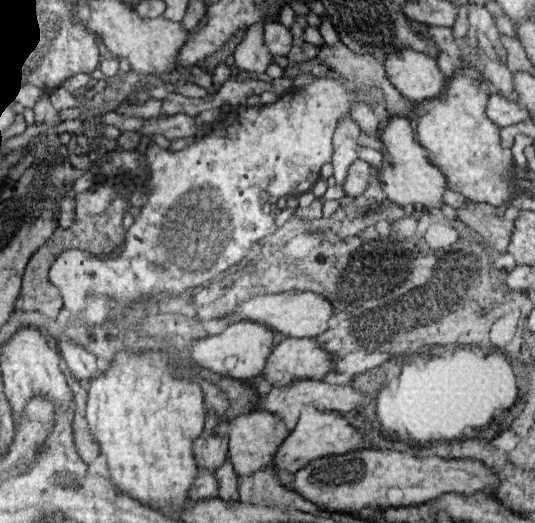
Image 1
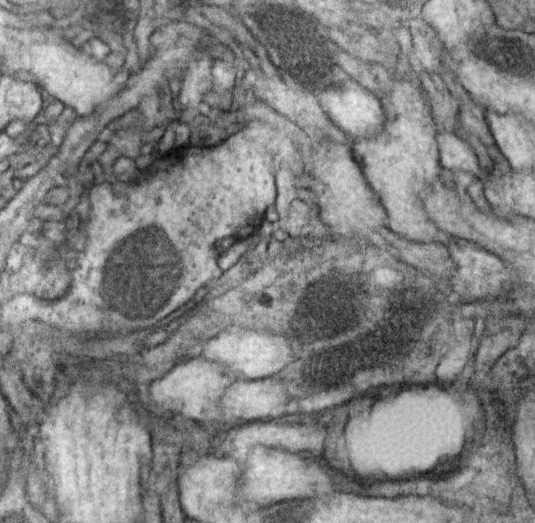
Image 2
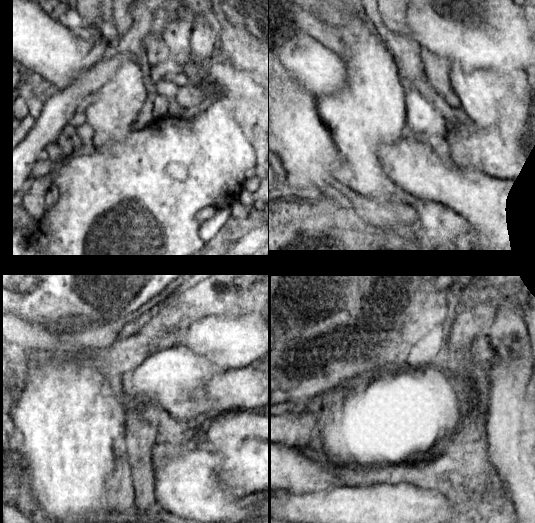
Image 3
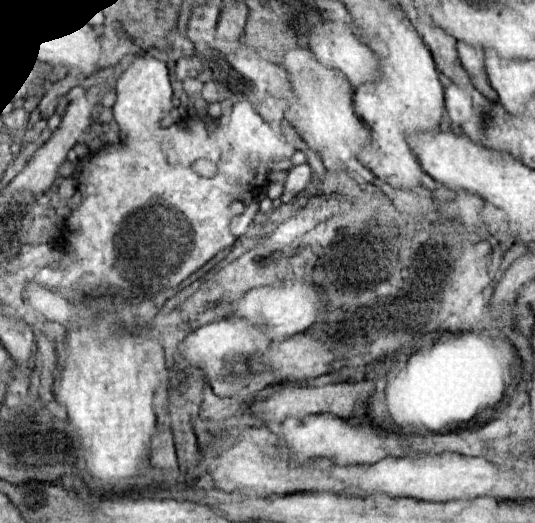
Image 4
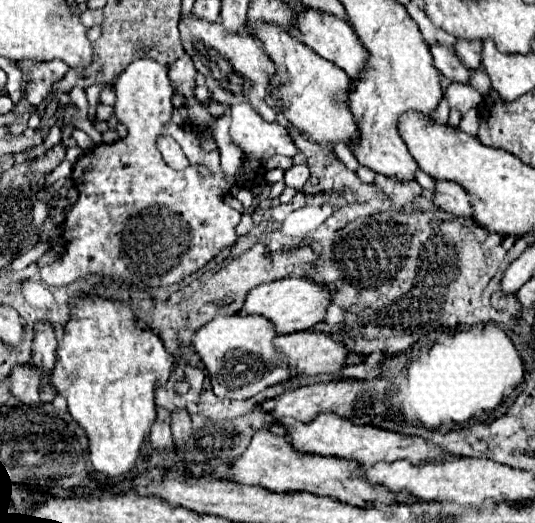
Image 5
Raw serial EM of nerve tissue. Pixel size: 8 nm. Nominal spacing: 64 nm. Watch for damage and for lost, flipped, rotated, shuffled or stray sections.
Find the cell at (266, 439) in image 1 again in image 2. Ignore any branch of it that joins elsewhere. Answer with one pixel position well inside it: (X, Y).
(208, 493)

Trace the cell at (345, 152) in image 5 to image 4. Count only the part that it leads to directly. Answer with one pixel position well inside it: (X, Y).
(355, 167)

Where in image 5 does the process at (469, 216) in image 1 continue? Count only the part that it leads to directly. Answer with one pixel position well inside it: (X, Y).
(403, 194)

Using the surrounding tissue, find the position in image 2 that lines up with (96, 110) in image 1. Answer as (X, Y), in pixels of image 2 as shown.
(39, 155)

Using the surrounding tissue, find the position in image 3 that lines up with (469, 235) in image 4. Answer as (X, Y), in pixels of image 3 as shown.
(428, 240)

